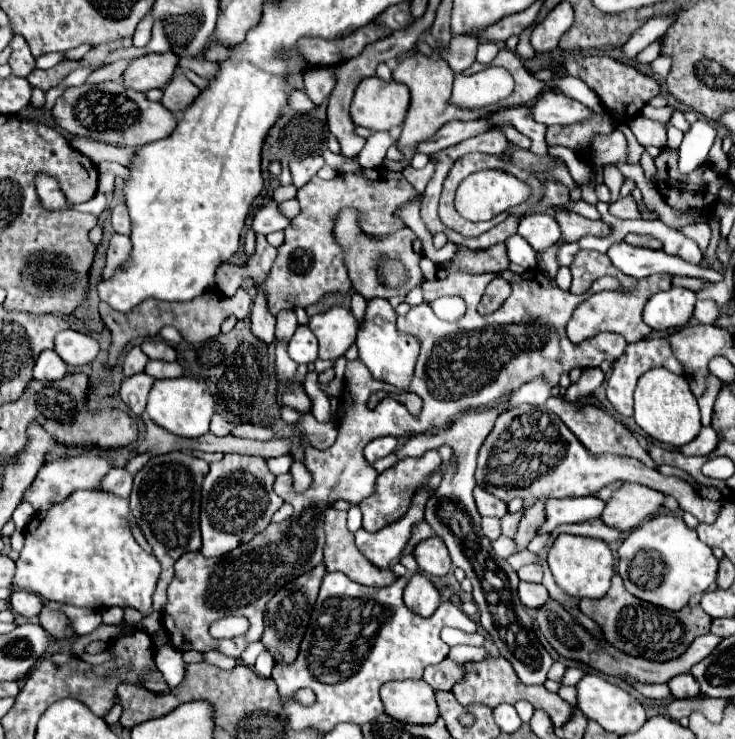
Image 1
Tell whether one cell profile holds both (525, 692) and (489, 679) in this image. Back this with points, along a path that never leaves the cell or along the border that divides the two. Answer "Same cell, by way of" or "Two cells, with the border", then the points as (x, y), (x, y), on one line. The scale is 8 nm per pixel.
Same cell, by way of (505, 691)

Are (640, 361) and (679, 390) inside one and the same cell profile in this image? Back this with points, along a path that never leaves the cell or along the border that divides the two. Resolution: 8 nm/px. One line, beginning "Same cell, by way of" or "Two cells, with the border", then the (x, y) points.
Two cells, with the border (632, 416), (634, 412), (635, 388), (637, 387), (638, 379), (645, 372), (653, 368), (663, 367), (675, 374), (685, 376)

